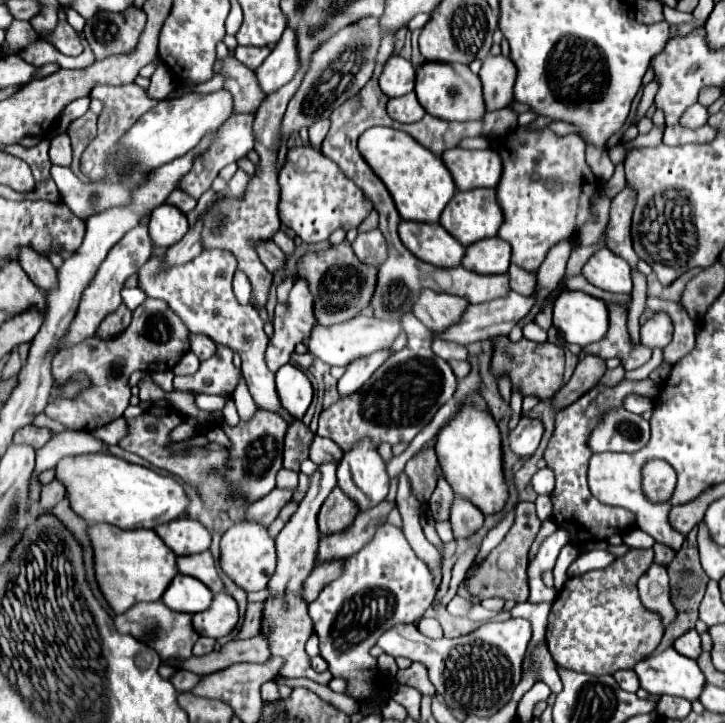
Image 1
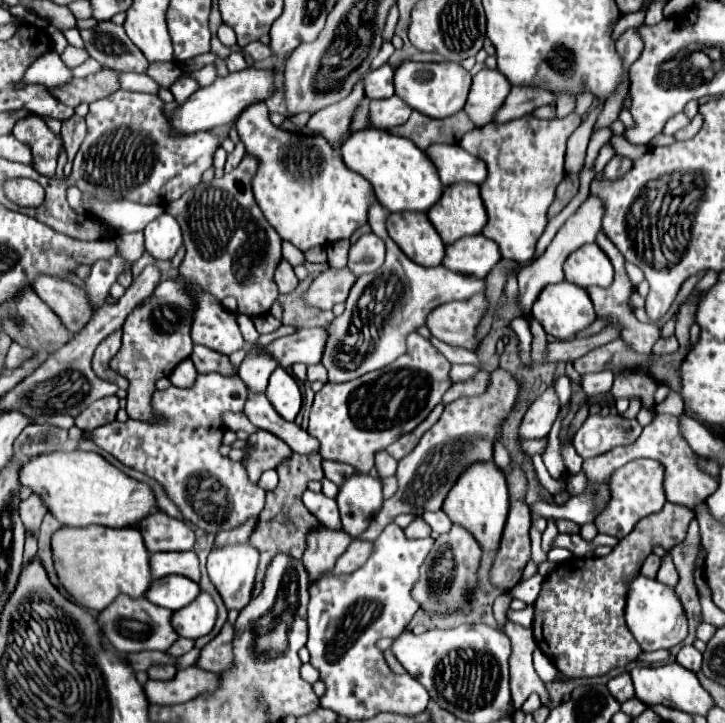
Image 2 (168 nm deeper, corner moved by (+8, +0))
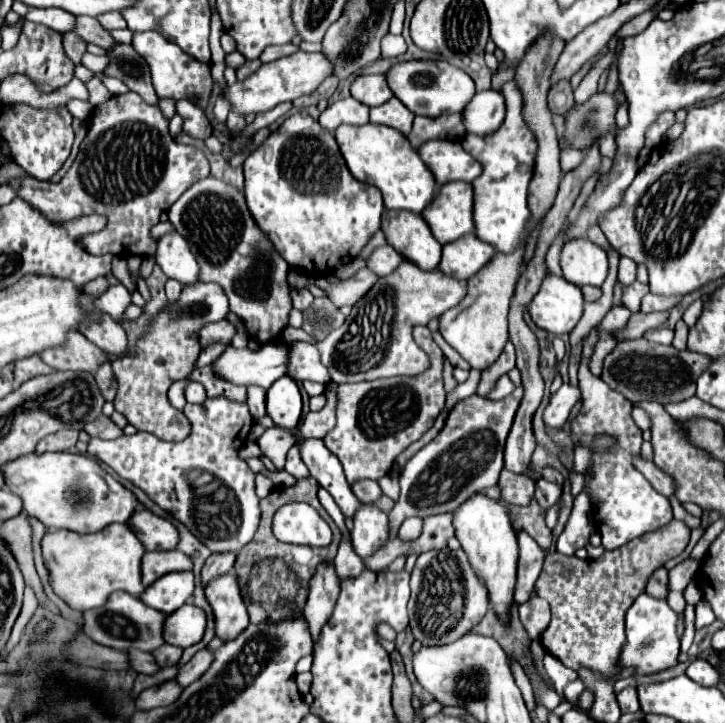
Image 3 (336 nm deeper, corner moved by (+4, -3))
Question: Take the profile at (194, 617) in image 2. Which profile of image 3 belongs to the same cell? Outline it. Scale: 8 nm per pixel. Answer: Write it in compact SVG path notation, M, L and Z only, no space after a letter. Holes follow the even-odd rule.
M184 604L180 610L166 616L164 640L172 646L188 648L202 640L206 630L206 614L194 604Z

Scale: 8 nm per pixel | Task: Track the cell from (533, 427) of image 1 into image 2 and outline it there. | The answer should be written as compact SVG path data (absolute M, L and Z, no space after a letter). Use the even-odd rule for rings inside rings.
M554 383L530 405L526 411L526 417L520 425L520 433L524 439L536 439L546 437L558 417L560 411L560 399L554 391Z

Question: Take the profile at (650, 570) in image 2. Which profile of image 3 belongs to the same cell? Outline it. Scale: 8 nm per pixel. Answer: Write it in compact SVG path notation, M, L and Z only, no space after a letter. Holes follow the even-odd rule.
M664 566L654 570L652 578L646 584L646 592L656 596L656 598L666 598L666 594L668 594L668 570Z

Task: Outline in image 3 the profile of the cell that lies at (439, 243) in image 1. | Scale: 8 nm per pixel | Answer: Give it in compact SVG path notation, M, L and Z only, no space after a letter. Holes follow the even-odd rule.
M384 210L382 232L386 242L406 260L414 262L422 270L438 268L442 246L436 242L430 226L420 214L408 210Z

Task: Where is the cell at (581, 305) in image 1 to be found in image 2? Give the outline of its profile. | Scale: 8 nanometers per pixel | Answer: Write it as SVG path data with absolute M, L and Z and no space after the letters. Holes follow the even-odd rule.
M562 281L556 285L544 287L540 297L532 305L532 317L544 327L544 331L548 335L554 335L560 341L568 341L568 339L574 339L578 331L586 329L596 319L596 313L594 313L594 305L590 301L586 289L582 289L570 281Z

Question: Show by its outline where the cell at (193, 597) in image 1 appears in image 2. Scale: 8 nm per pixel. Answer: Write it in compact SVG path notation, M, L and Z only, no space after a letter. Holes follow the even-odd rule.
M168 575L164 579L152 581L152 587L148 587L144 597L156 603L158 607L178 611L180 607L186 607L188 603L192 603L192 599L196 599L198 593L200 593L200 587L192 579L182 575Z

